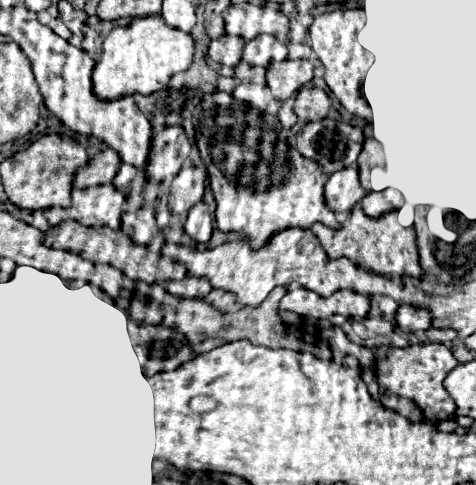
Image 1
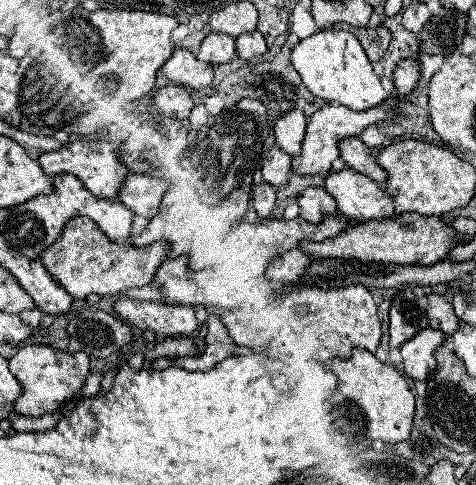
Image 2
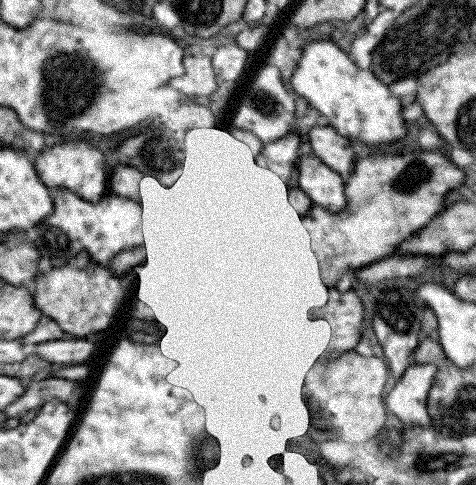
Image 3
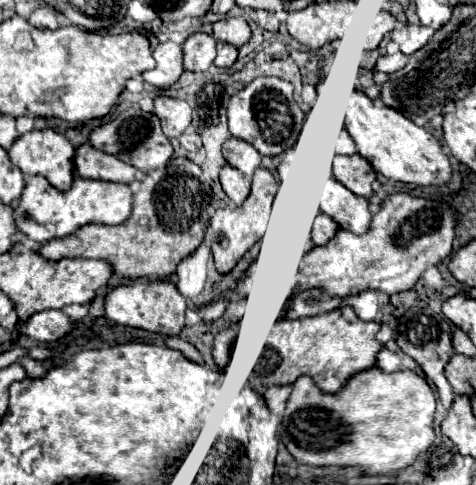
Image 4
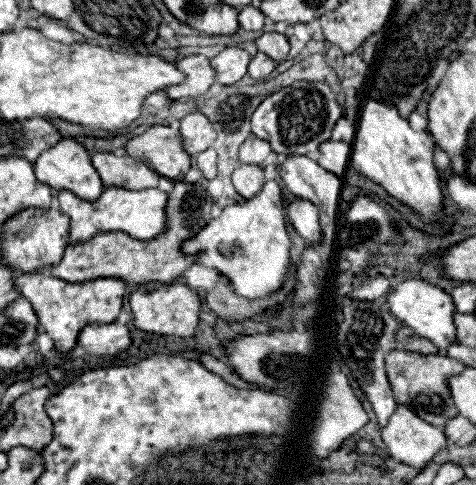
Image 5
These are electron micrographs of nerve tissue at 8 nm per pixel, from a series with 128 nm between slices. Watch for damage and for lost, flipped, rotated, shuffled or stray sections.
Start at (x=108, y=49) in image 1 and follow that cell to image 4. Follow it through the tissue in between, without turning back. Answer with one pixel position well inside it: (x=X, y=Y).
(x=405, y=152)

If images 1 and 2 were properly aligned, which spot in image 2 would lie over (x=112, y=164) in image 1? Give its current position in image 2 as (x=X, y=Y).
(x=356, y=156)

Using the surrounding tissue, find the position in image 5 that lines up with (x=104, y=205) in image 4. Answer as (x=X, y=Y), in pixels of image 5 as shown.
(x=127, y=213)

